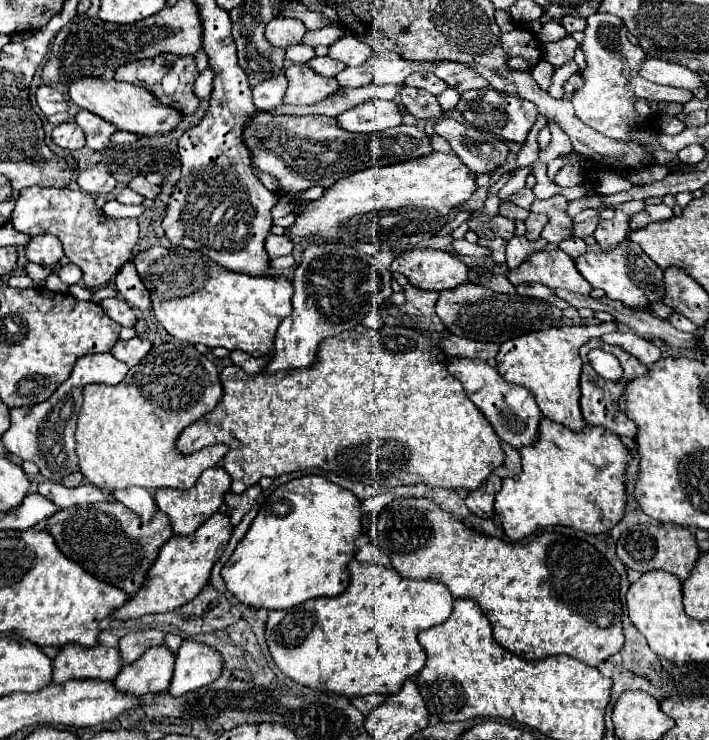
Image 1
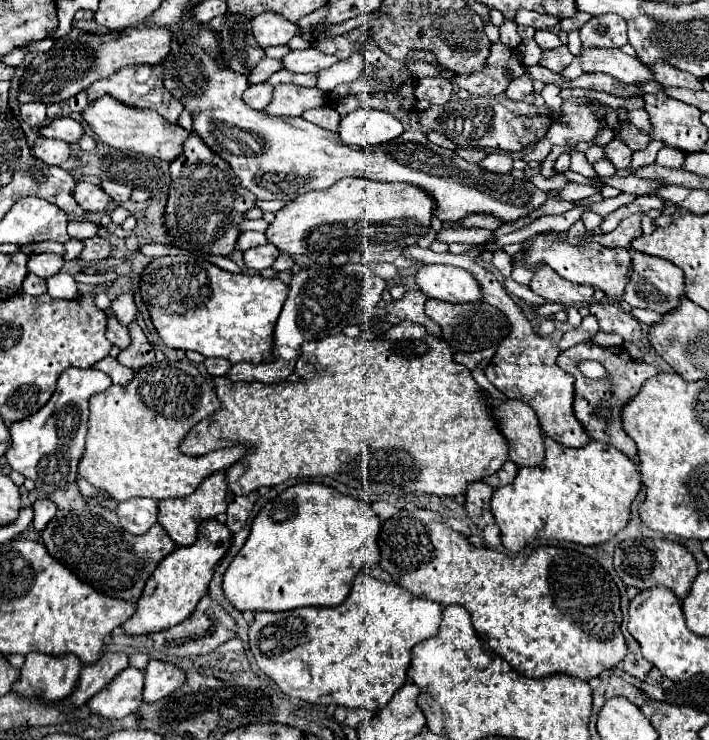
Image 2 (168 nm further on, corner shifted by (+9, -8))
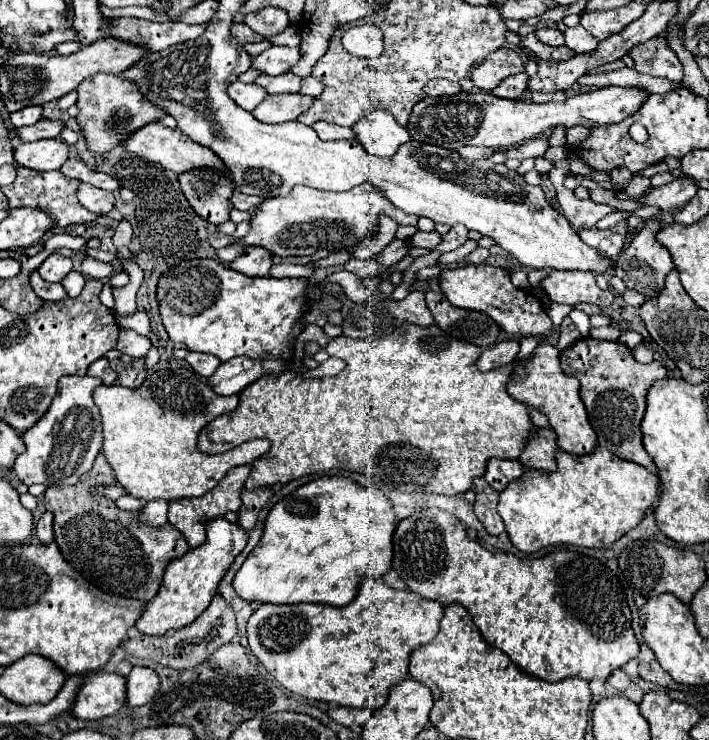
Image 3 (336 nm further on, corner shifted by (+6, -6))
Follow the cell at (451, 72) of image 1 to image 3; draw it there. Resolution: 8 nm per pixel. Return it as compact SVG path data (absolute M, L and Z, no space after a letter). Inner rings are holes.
M502 46L488 54L488 58L474 68L472 82L484 92L492 92L506 76L520 72L524 72L524 60L520 52L510 46Z

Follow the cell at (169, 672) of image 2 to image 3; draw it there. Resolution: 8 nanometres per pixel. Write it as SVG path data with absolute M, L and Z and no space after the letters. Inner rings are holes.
M134 666L126 678L126 702L128 706L142 706L156 694L160 686L158 674L152 668Z

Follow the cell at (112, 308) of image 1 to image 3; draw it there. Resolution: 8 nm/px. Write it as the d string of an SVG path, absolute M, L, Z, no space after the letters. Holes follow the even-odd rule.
M122 330L120 338L118 338L118 350L122 354L128 354L134 360L142 360L146 358L148 350L152 348L152 342L146 336L136 334L134 330Z

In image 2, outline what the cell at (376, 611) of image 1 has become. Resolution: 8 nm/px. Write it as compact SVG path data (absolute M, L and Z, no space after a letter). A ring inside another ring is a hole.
M363 570L363 572L359 572L353 578L353 588L351 588L349 596L345 598L345 602L339 604L339 606L335 606L335 608L295 608L291 612L255 612L255 622L249 628L249 648L251 648L253 656L255 656L257 666L271 680L275 680L275 684L287 696L293 696L293 698L299 698L299 700L305 700L305 702L311 702L311 704L335 704L335 706L347 706L347 708L367 708L371 712L377 712L377 710L381 710L391 700L393 692L397 692L405 684L409 662L411 662L411 648L417 642L427 640L427 638L431 638L431 636L437 634L439 622L441 622L441 612L443 612L443 608L441 608L439 602L431 602L427 598L413 596L407 590L403 590L401 586L381 582L381 580L373 578L371 574L367 574Z

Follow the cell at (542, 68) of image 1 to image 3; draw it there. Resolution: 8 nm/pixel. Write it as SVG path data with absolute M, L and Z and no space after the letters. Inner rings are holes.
M526 72L508 76L508 78L504 78L504 80L492 90L492 94L494 94L494 96L500 96L500 98L512 98L512 100L516 100L516 98L520 98L520 96L524 94L526 82L528 82L528 74L526 74Z

